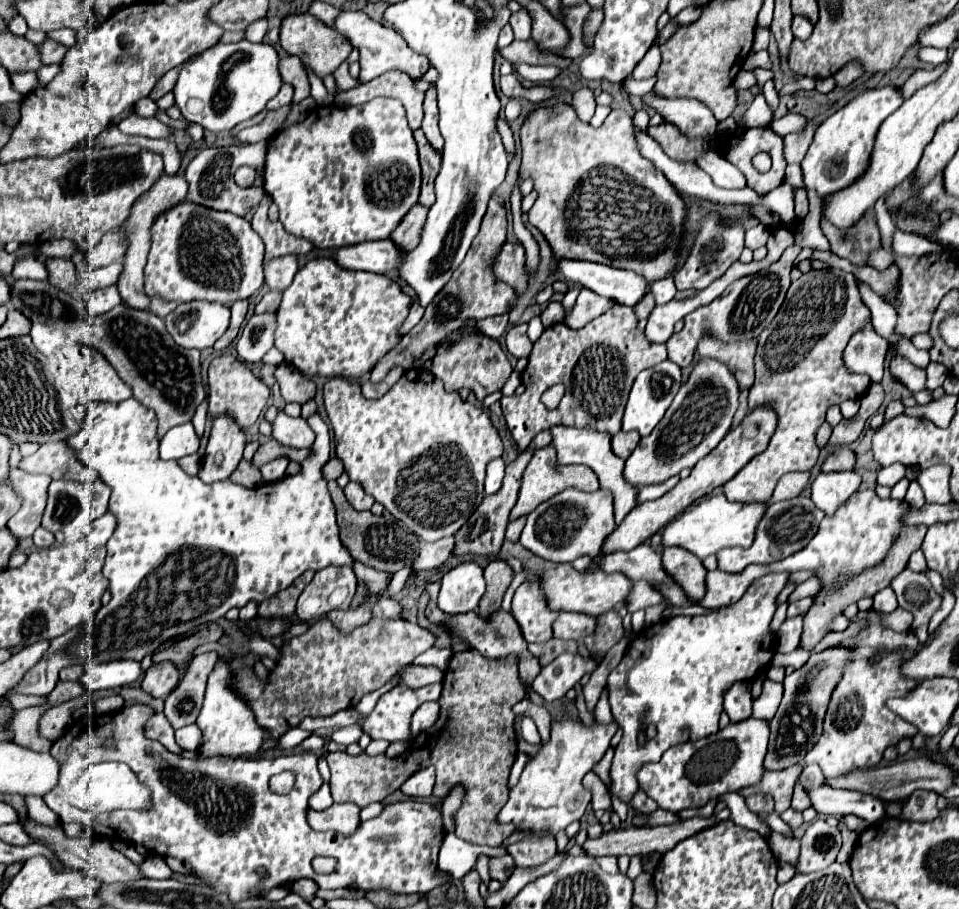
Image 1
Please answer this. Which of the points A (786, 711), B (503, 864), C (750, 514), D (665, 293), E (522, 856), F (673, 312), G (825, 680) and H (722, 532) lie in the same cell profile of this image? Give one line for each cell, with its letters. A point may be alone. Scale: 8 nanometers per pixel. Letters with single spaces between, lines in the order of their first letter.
A G
B
C H
D
E
F

